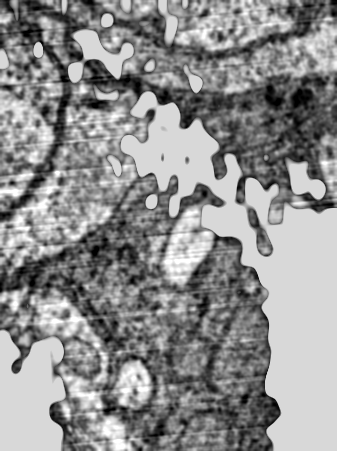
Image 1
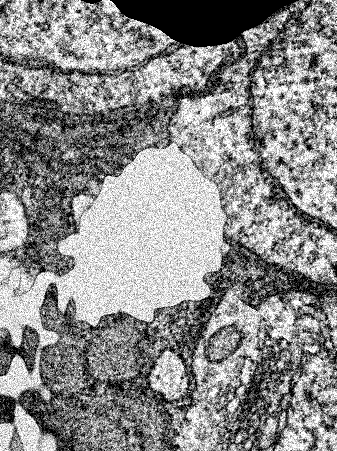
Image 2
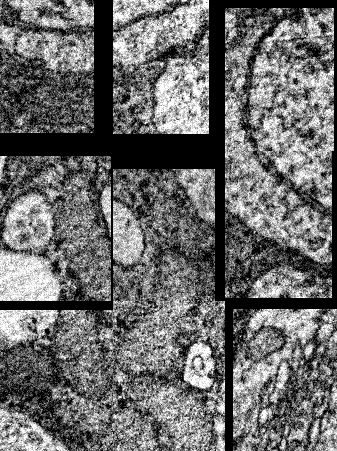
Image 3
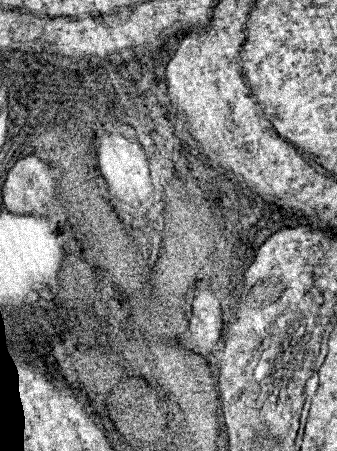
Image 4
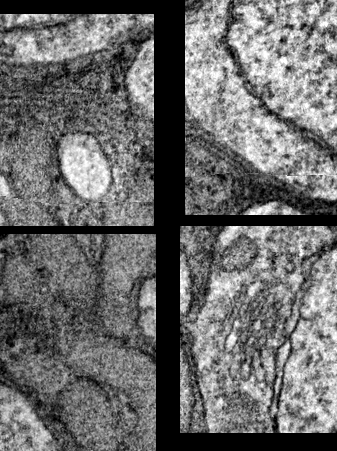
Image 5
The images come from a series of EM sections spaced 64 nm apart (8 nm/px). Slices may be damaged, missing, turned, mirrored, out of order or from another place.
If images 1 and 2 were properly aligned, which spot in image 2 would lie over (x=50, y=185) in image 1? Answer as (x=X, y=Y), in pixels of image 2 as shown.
(x=269, y=194)

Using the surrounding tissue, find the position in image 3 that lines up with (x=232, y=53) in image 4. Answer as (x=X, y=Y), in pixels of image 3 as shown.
(x=234, y=98)

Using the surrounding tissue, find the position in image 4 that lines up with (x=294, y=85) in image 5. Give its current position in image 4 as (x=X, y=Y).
(x=304, y=109)

